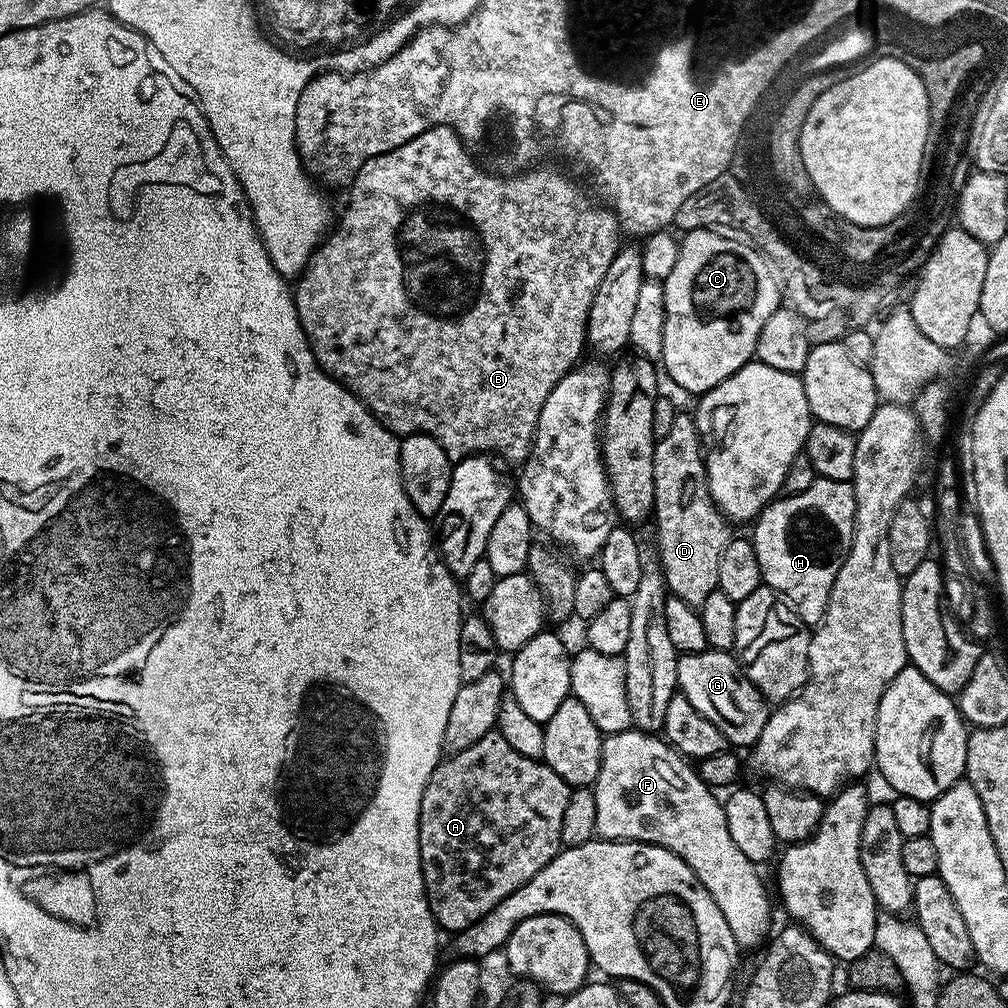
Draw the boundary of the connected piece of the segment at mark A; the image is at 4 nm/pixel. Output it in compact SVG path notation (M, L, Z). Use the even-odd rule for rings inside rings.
M495 730L478 738L474 746L466 746L466 750L441 759L422 794L418 846L430 910L445 933L455 934L474 926L474 922L490 914L502 898L530 882L542 866L556 857L562 848L562 817L569 791L567 782L558 778L548 764L518 754Z

